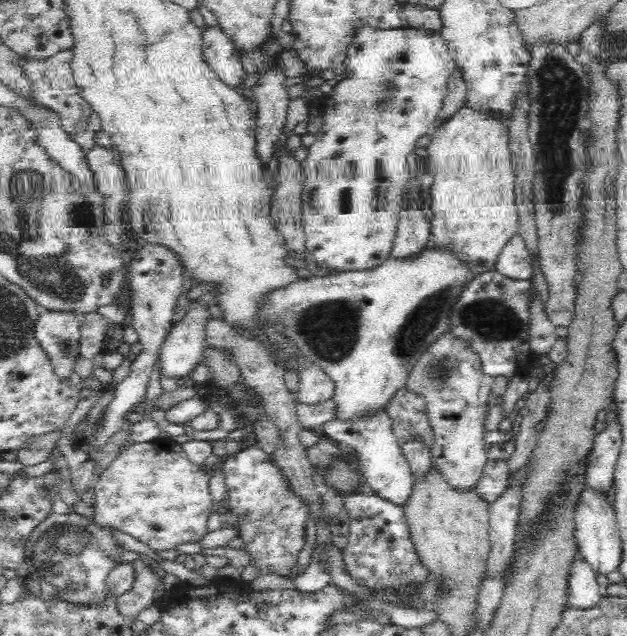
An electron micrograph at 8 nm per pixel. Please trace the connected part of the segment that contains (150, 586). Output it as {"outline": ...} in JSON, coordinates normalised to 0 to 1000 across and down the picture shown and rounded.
{"outline":[[[230,877],[214,881],[211,888],[215,915],[207,929],[203,928],[193,937],[187,937],[188,961],[206,975],[217,973],[230,956],[252,950],[244,934],[247,934],[247,925],[258,918],[258,912],[239,899]]]}

